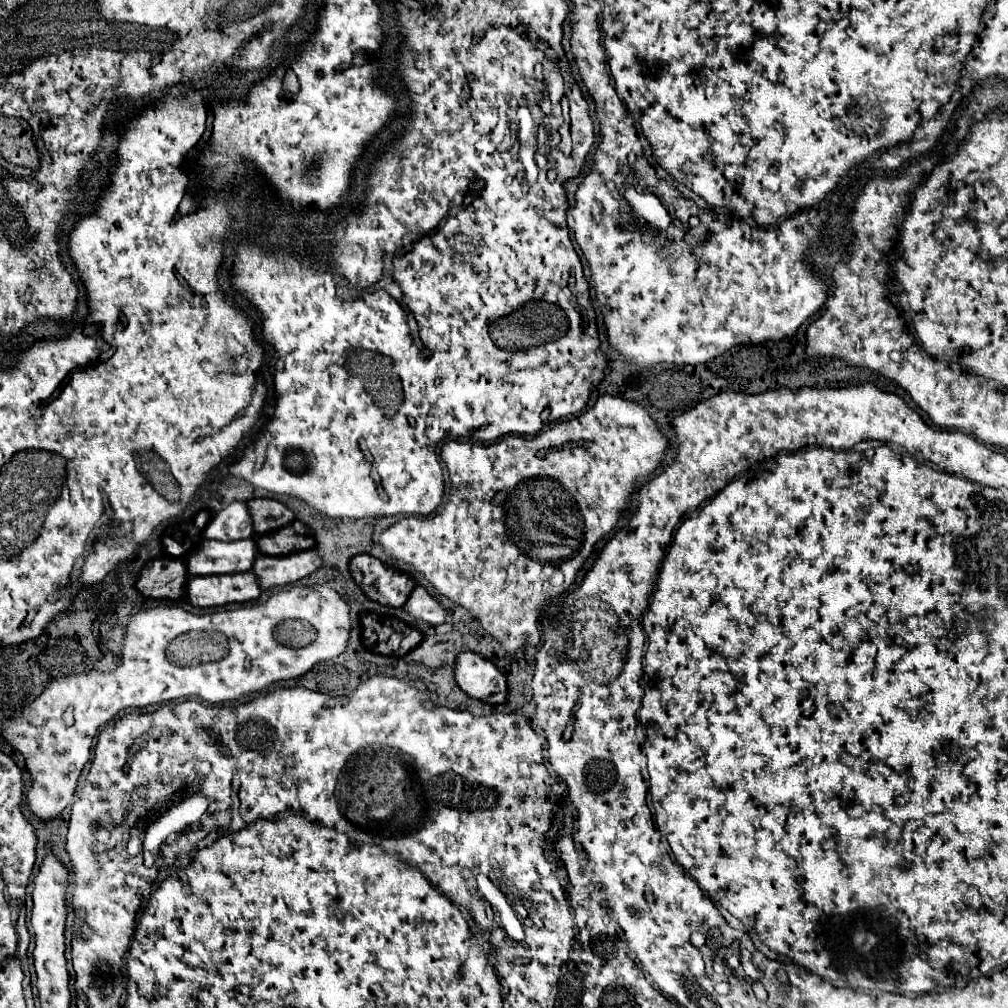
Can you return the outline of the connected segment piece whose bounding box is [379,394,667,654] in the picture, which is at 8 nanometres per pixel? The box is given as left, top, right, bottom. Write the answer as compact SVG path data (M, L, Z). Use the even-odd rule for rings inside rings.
M607 394L599 396L597 402L589 410L585 410L585 414L571 418L571 420L565 420L565 422L559 422L553 428L535 434L533 438L531 436L507 436L507 438L501 438L501 440L491 442L491 444L447 442L441 448L441 458L443 458L443 462L449 470L449 480L451 480L451 498L449 498L447 506L441 512L437 512L435 516L423 516L423 518L409 516L409 518L399 520L397 524L387 528L379 536L379 542L383 544L383 548L387 550L387 554L391 558L401 560L405 564L411 564L417 572L421 572L441 596L447 596L453 602L465 606L475 618L479 618L483 628L499 640L499 644L503 646L505 652L515 654L521 646L537 646L539 644L539 614L545 610L545 606L549 604L551 598L559 596L561 592L565 592L573 584L575 574L581 570L585 560L591 556L591 552L595 550L595 544L605 534L611 532L611 528L617 524L621 512L627 508L635 482L641 476L649 476L659 466L665 450L667 450L667 438L659 432L657 424L651 420L651 416L647 414L647 410L643 406L629 402L629 400L623 400L623 398L617 398L617 396L607 396ZM521 538L525 542L531 542L531 544L551 540L551 548L519 548L517 540L521 540Z

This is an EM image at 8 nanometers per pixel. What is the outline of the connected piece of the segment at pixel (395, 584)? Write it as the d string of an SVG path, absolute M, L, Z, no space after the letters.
M361 554L349 562L351 576L361 590L375 602L387 606L403 606L417 586L409 574L389 568L379 558Z

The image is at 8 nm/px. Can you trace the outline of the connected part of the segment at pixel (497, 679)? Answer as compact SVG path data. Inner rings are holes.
M463 652L455 668L457 684L471 698L489 704L503 704L507 700L507 680L501 670L487 658L475 652Z

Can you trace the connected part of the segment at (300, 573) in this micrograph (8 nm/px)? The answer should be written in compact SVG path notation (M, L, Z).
M303 550L299 554L289 554L285 558L275 556L259 556L255 560L253 572L259 576L259 584L263 590L293 584L323 566L323 560L317 550Z

